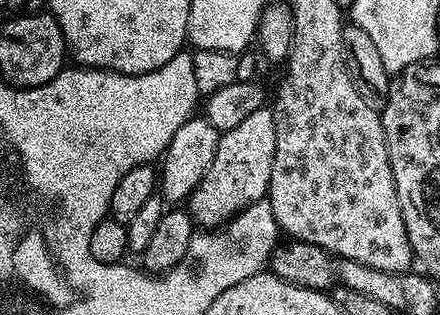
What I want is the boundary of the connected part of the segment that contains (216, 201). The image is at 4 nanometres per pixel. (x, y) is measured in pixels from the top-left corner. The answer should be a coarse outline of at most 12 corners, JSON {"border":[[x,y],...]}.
{"border":[[273,111],[222,133],[187,199],[201,228],[268,195]]}

